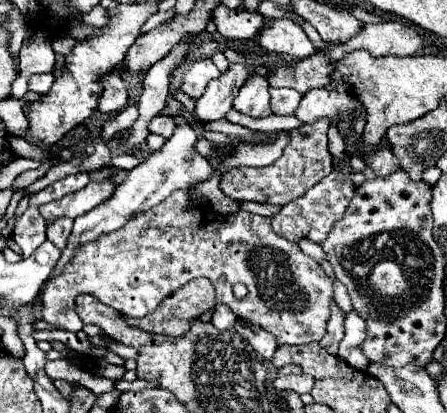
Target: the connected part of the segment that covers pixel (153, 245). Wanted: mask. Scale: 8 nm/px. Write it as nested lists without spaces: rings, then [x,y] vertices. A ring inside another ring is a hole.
[[[173,191],[163,203],[145,211],[143,215],[135,215],[135,219],[125,223],[119,231],[99,235],[95,243],[79,245],[79,251],[75,251],[75,259],[67,263],[65,271],[61,271],[59,277],[51,277],[43,289],[43,321],[59,325],[65,331],[82,330],[84,324],[75,313],[75,299],[85,293],[93,295],[97,301],[113,307],[123,315],[145,317],[155,311],[167,295],[173,295],[179,287],[197,277],[209,279],[215,287],[215,297],[219,303],[231,307],[231,311],[239,319],[263,331],[269,331],[277,339],[277,345],[307,345],[313,341],[321,341],[325,335],[333,303],[333,279],[327,277],[323,267],[315,259],[305,255],[297,247],[297,243],[275,235],[275,231],[271,231],[269,217],[247,211],[239,211],[235,215],[219,215],[211,209],[205,211],[205,207],[189,207],[187,191]],[[233,283],[247,285],[247,299],[237,301],[233,297]]]

